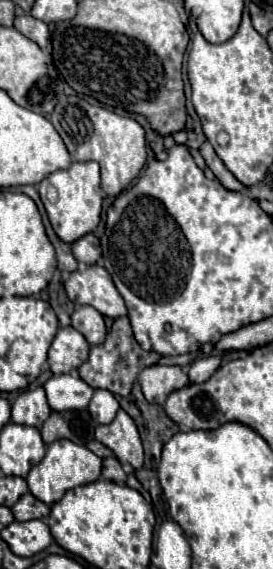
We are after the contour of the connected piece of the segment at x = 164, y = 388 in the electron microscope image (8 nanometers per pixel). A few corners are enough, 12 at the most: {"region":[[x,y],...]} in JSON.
{"region":[[150,365],[138,383],[150,403],[162,405],[190,381],[178,365]]}

